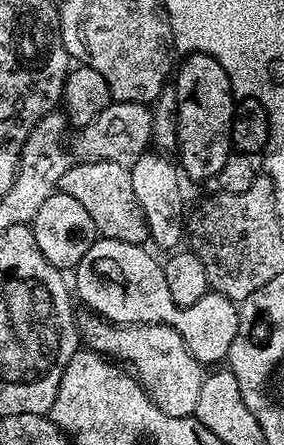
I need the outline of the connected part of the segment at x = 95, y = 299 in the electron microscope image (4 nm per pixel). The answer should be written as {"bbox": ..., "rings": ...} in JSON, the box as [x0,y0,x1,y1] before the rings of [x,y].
{"bbox":[72,238,239,366],"rings":[[[99,238],[72,269],[72,288],[89,311],[114,324],[167,324],[184,338],[184,346],[203,366],[218,366],[229,357],[238,329],[239,305],[227,296],[208,290],[200,302],[180,307],[172,302],[160,260],[141,244]]]}

